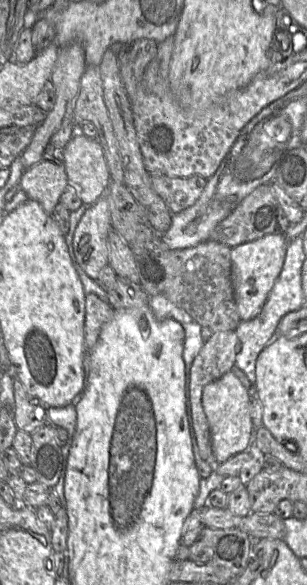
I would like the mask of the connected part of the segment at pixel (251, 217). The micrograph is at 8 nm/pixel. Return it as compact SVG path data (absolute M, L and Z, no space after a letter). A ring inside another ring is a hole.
M261 184L247 195L236 208L211 232L211 240L230 248L270 234L285 234L290 222L269 184Z

